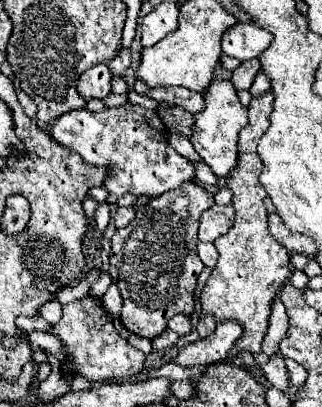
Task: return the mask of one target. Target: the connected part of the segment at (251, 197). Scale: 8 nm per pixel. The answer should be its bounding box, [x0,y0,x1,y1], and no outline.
[201,91,289,357]

